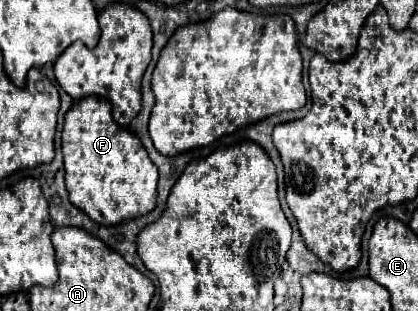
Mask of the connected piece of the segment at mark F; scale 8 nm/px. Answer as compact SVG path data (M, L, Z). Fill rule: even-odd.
M84 97L72 105L64 119L62 153L68 197L98 225L118 225L156 207L158 169L140 139L114 123L108 99Z

